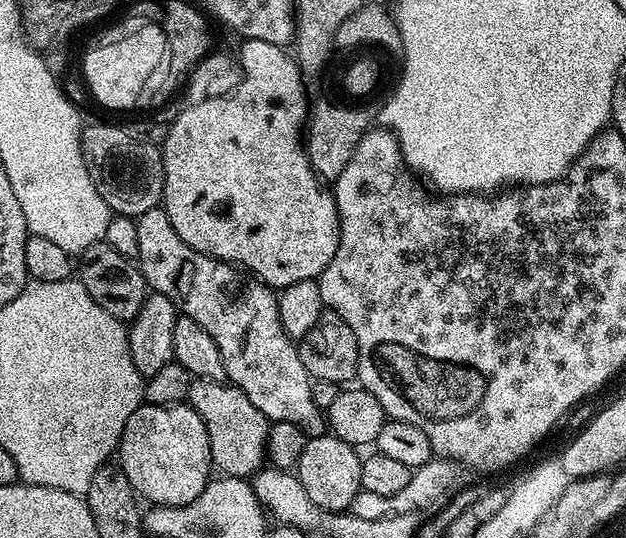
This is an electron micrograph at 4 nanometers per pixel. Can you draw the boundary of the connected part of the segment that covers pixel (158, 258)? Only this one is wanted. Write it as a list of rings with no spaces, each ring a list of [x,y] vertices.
[[[163,208],[141,214],[136,219],[138,252],[136,258],[144,280],[155,293],[166,296],[183,317],[194,320],[210,332],[222,352],[225,375],[262,412],[269,423],[289,422],[305,435],[325,433],[326,418],[314,404],[312,387],[299,349],[282,328],[271,286],[241,267],[212,258],[190,248],[174,232]]]

